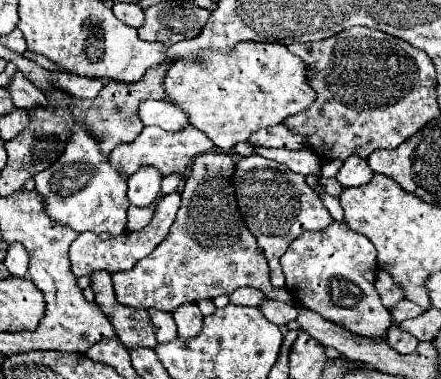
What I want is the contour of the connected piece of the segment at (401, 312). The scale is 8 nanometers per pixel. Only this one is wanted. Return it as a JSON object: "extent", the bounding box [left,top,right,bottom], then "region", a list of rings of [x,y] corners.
{"extent":[389,298,423,322],"region":[[[403,298],[403,300],[401,300],[397,306],[393,306],[389,312],[391,312],[391,320],[393,320],[393,322],[403,322],[403,320],[409,320],[409,318],[417,318],[417,316],[423,312],[423,308]]]}

